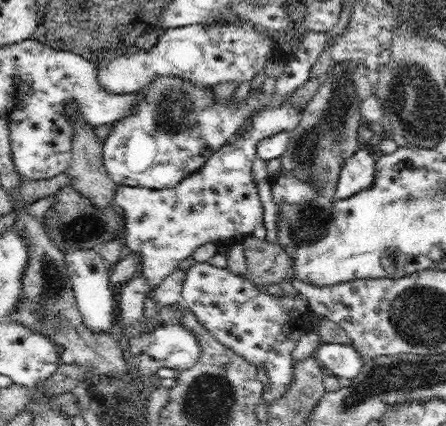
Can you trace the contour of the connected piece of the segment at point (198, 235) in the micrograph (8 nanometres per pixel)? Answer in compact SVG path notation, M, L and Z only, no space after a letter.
M282 99L277 100L274 106L260 110L253 115L248 129L236 139L235 143L220 147L218 151L210 155L201 168L189 174L176 187L164 187L162 189L138 186L116 187L111 205L118 205L118 207L123 208L124 246L126 251L142 255L140 271L148 286L153 288L162 283L197 248L209 242L214 242L216 245L233 245L236 240L242 241L243 237L250 236L260 225L263 225L264 208L262 202L260 202L256 182L250 174L256 159L256 145L262 139L276 135L276 133L282 131L290 133L300 123L302 111L302 108L294 108L290 102L284 102Z

